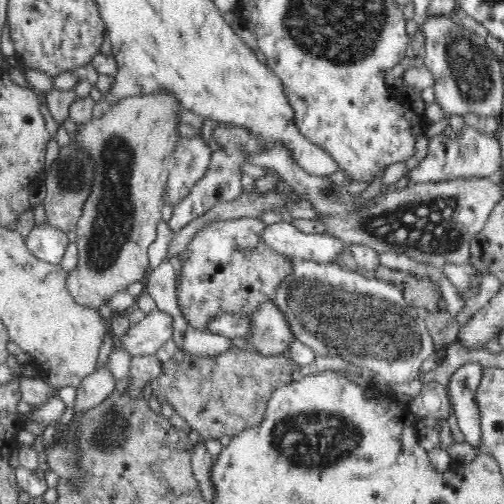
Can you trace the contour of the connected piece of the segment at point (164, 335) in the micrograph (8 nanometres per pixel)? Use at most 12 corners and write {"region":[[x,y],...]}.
{"region":[[156,308],[117,338],[131,356],[156,355],[173,315]]}

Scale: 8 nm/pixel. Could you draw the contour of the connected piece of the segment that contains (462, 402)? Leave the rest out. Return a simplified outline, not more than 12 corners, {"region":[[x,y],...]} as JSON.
{"region":[[466,363],[447,380],[447,397],[466,442],[481,443],[476,395],[483,368]]}

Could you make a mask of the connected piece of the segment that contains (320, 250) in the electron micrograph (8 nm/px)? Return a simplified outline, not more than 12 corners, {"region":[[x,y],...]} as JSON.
{"region":[[292,223],[266,226],[260,237],[291,261],[331,262],[344,241],[306,234]]}

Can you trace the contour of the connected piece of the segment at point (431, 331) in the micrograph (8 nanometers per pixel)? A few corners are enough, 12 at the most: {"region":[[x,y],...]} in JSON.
{"region":[[418,310],[434,350],[457,340],[460,326],[447,311]]}

